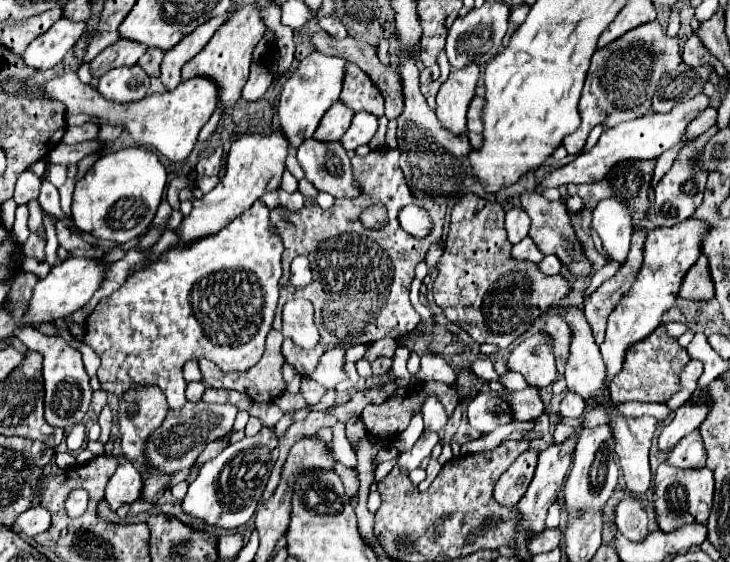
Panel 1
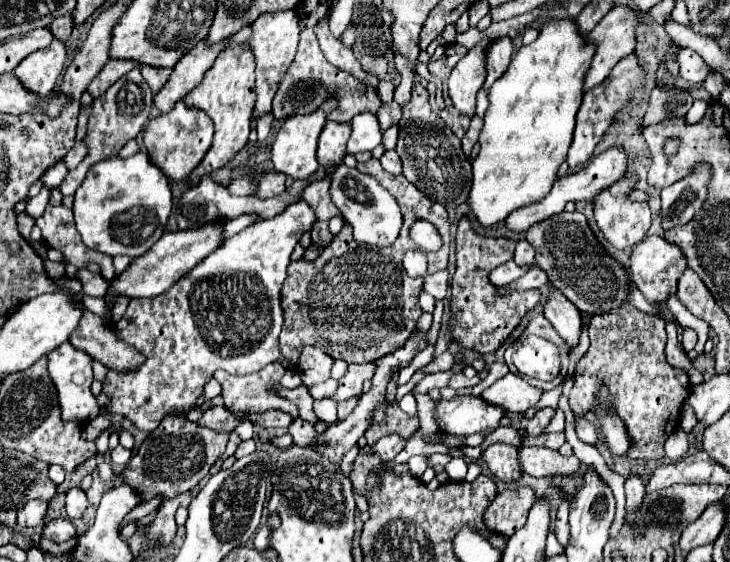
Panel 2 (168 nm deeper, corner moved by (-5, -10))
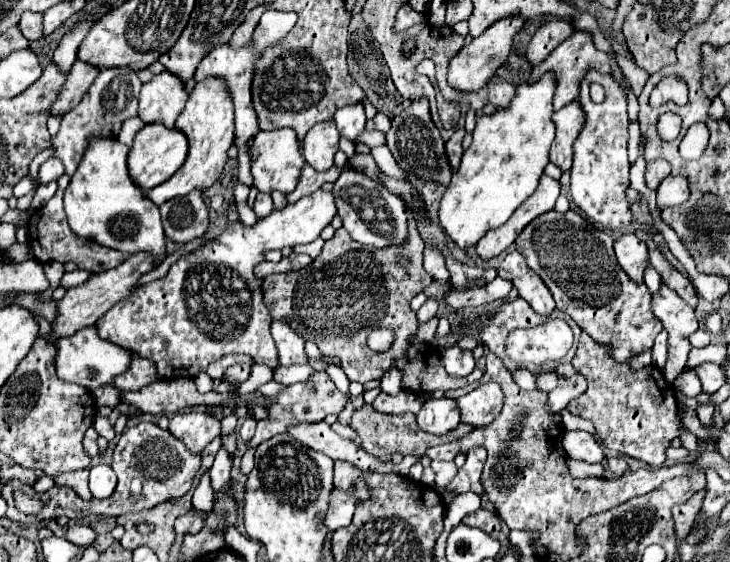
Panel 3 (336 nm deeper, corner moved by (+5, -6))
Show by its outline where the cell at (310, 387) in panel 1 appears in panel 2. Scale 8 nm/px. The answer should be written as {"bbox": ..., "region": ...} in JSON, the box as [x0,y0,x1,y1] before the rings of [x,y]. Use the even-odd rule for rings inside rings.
{"bbox":[314,398,338,424],"region":[[[328,398],[314,402],[314,414],[316,414],[320,420],[324,420],[324,422],[332,422],[332,424],[338,422],[336,404],[334,404],[332,400],[328,400]]]}

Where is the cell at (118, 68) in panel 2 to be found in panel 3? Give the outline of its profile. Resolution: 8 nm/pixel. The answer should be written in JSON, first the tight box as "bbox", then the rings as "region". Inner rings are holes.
{"bbox":[50,60,100,114],"region":[[[76,60],[72,70],[70,70],[70,76],[68,76],[62,92],[58,94],[58,100],[52,104],[50,112],[52,114],[66,114],[66,112],[70,112],[84,98],[86,90],[98,78],[98,74],[100,74],[100,70],[96,66],[90,66],[86,62]]]}

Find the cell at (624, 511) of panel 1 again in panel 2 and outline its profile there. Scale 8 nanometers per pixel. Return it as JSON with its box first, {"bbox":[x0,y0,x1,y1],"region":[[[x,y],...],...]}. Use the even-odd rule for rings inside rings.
{"bbox":[624,474,644,518],"region":[[[630,474],[626,478],[624,488],[626,488],[626,510],[630,518],[634,518],[636,508],[642,504],[642,498],[644,498],[644,482],[638,474]]]}

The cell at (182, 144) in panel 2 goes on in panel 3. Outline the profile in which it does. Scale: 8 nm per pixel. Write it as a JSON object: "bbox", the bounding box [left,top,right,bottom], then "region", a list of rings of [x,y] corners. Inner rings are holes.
{"bbox":[128,124,188,190],"region":[[[146,124],[142,130],[138,130],[136,138],[134,138],[134,146],[128,154],[128,170],[132,180],[142,188],[142,190],[150,190],[162,182],[166,182],[186,160],[188,154],[188,142],[186,142],[186,134],[182,134],[182,130],[178,128],[170,128],[166,130],[166,126],[162,124]]]}

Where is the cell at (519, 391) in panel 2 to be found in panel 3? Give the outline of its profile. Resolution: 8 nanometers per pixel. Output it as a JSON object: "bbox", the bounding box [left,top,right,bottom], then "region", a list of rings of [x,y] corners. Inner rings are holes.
{"bbox":[458,382,502,426],"region":[[[496,382],[480,384],[476,390],[458,398],[462,422],[472,426],[488,426],[500,414],[502,402],[502,386],[496,386]]]}

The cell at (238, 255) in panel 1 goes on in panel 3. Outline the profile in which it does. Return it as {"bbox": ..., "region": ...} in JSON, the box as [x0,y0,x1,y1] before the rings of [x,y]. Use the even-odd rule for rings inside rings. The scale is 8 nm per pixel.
{"bbox":[98,190,336,380],"region":[[[316,190],[310,196],[300,198],[296,204],[288,204],[282,210],[272,210],[270,216],[260,218],[254,226],[246,226],[240,220],[232,222],[216,240],[206,242],[200,250],[180,258],[172,264],[168,274],[160,280],[148,282],[132,292],[126,300],[112,306],[98,322],[100,338],[116,342],[128,350],[138,352],[140,356],[156,364],[158,380],[168,380],[170,376],[196,378],[206,366],[226,354],[248,354],[256,364],[266,364],[272,370],[278,368],[278,350],[270,334],[270,312],[262,304],[262,282],[254,276],[254,266],[262,262],[264,252],[292,248],[296,244],[312,242],[320,236],[322,228],[332,222],[336,214],[332,192]]]}

